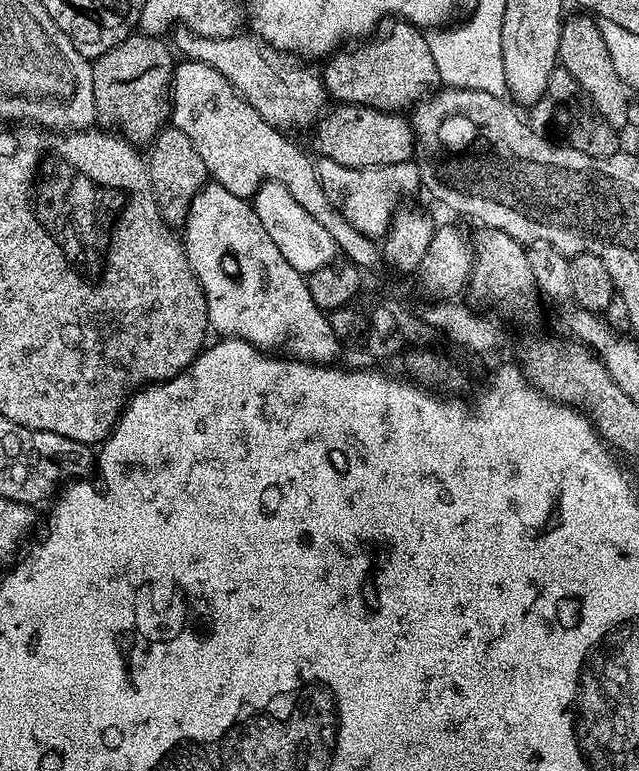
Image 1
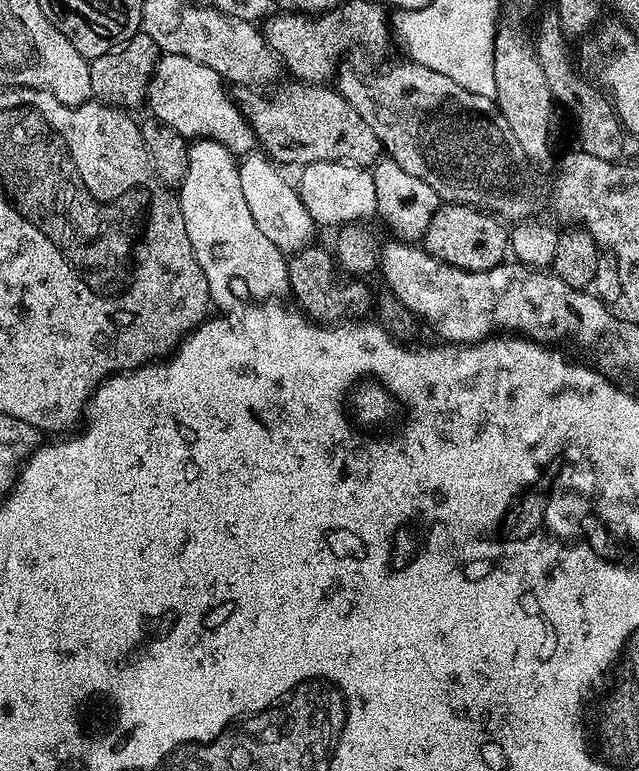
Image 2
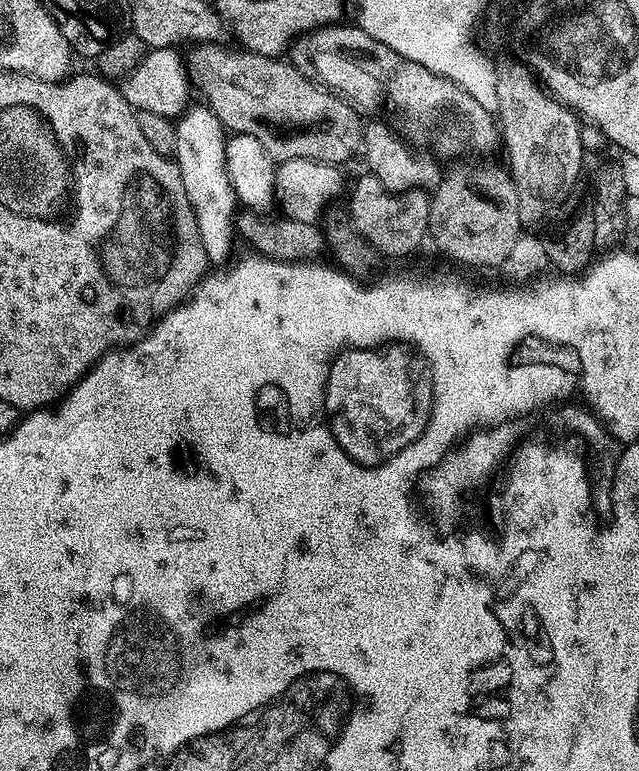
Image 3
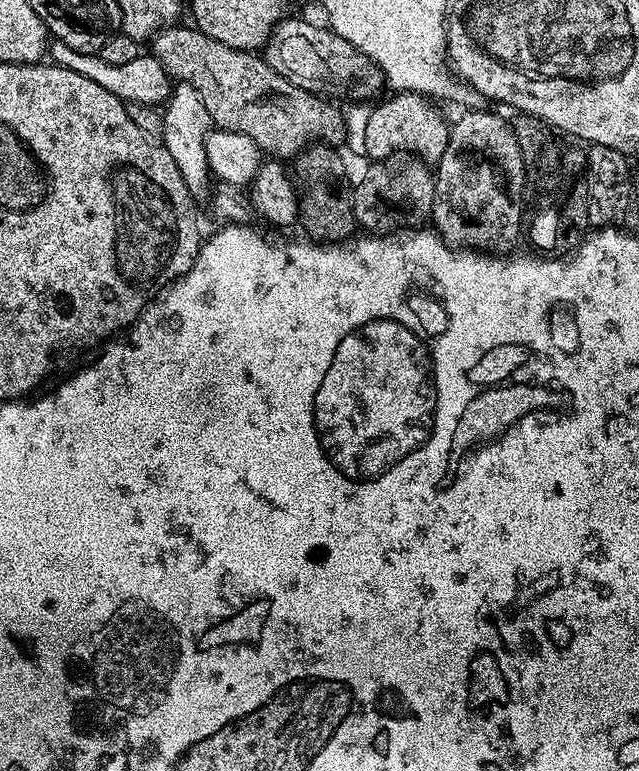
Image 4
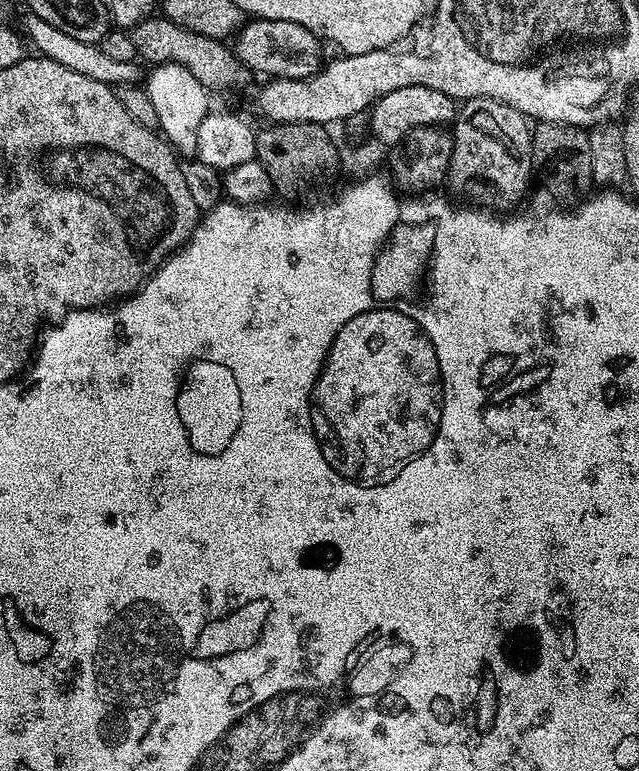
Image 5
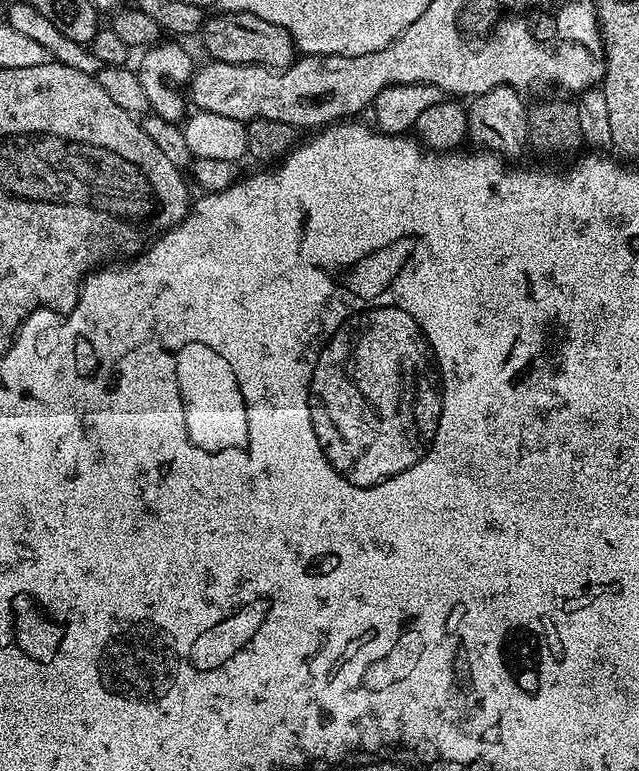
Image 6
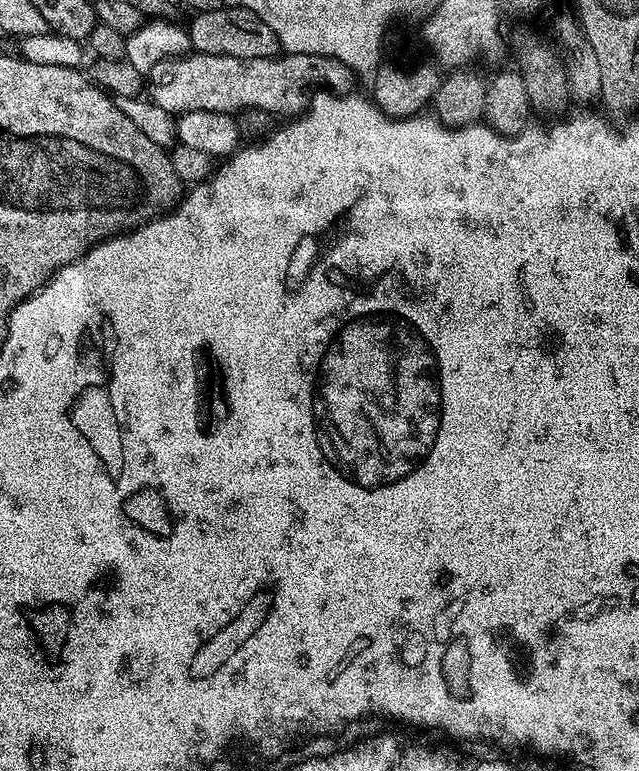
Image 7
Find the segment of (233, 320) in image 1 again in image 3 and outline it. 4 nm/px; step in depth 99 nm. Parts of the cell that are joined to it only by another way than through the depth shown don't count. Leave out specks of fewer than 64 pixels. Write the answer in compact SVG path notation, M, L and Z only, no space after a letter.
M207 106L189 107L183 116L175 121L176 125L176 151L174 159L178 170L182 174L182 186L186 186L186 198L190 198L190 206L198 222L198 234L202 234L202 246L206 250L209 261L213 265L220 264L232 252L232 239L237 239L236 215L238 201L236 191L232 189L232 182L228 177L226 168L226 129L211 109Z

